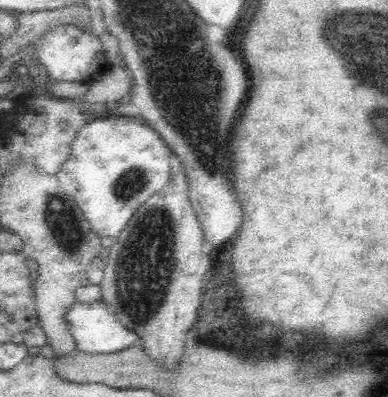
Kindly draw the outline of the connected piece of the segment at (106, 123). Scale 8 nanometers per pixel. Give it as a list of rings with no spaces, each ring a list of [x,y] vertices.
[[[111,113],[105,118],[91,116],[91,120],[77,131],[77,136],[71,144],[71,152],[55,175],[64,193],[78,204],[91,230],[102,238],[115,239],[138,206],[153,193],[165,188],[165,184],[169,182],[169,163],[172,155],[171,148],[159,132],[141,118],[111,116]]]

